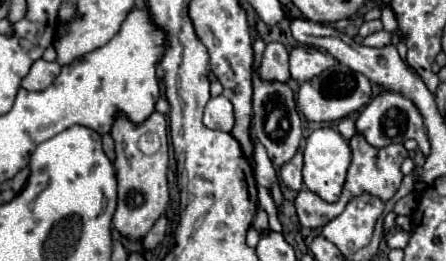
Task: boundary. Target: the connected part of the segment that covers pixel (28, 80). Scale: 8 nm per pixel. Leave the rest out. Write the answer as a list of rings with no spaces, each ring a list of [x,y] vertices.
[[[36,59],[28,71],[28,75],[22,79],[22,87],[28,91],[44,91],[58,75],[62,67],[58,63],[48,63],[44,59]]]

